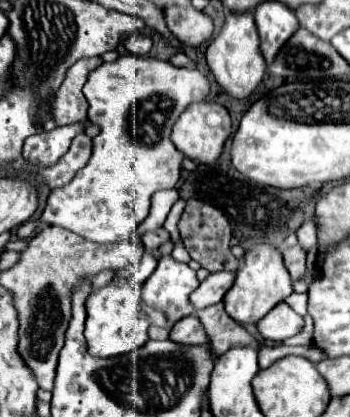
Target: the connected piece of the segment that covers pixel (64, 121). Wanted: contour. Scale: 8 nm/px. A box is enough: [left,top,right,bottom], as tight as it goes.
[52,57,102,125]

